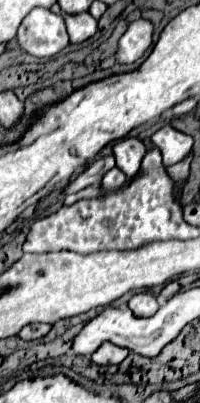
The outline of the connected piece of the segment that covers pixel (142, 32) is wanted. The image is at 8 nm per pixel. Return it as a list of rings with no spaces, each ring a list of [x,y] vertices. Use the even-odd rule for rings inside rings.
[[[137,20],[131,22],[127,32],[119,40],[119,52],[117,52],[117,62],[119,64],[133,64],[139,60],[145,50],[151,46],[151,36],[153,36],[153,24],[149,20]]]

